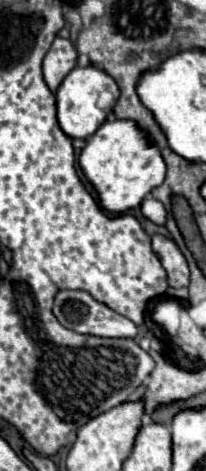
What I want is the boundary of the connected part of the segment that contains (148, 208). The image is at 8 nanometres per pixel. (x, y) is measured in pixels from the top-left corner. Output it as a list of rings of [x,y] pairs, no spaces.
[[[147,195],[141,201],[141,213],[143,213],[143,217],[151,219],[157,225],[165,225],[165,207],[161,205],[161,201],[153,199],[151,195]]]

